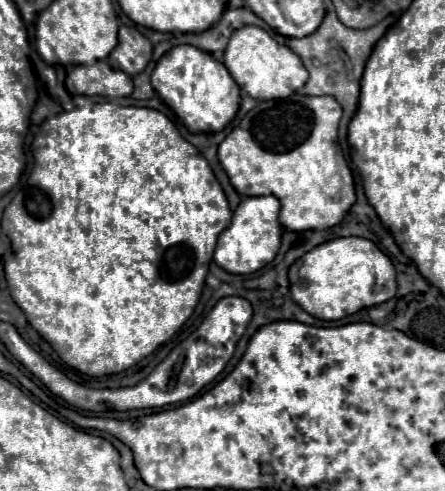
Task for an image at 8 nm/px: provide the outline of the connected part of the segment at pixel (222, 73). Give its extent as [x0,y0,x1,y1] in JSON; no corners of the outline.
[151,45,241,133]

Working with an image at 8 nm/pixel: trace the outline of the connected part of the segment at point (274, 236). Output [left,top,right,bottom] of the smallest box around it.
[215,197,283,275]

